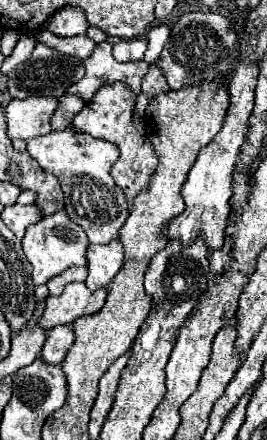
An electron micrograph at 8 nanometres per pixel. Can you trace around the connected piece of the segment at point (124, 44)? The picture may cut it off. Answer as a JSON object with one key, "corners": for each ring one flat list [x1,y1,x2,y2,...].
{"corners":[[136,38,136,40,120,40,114,42,114,58,118,62,130,62,130,60,142,60,146,52,146,40]]}

